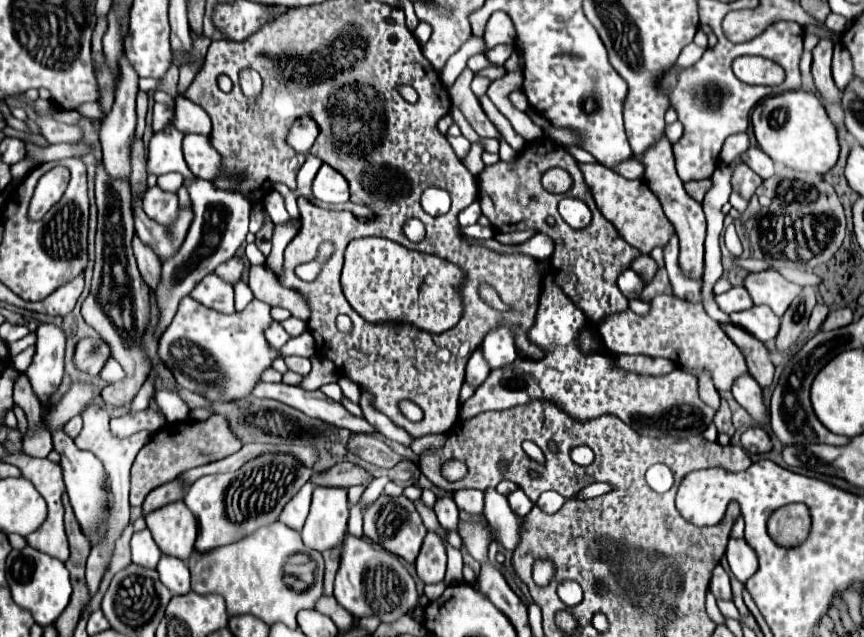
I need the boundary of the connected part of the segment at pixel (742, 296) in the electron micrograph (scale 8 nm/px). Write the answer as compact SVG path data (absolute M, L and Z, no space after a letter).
M733 287L733 289L729 289L723 295L715 295L715 301L717 301L719 309L723 313L727 313L727 315L753 307L753 301L751 301L749 293L743 287Z

